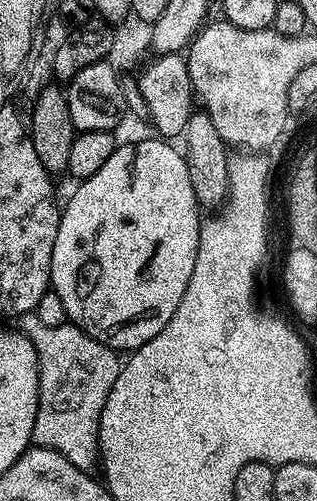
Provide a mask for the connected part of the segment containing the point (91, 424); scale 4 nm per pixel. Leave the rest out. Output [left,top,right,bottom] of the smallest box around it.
[20,312,119,472]

